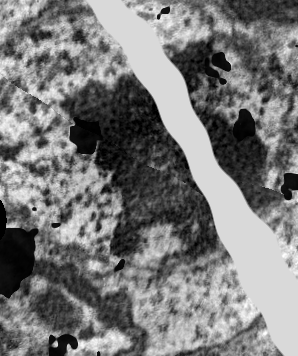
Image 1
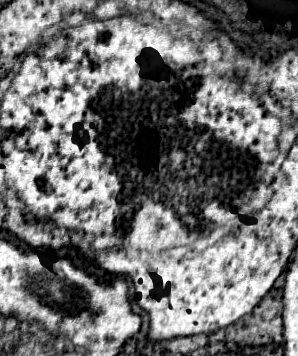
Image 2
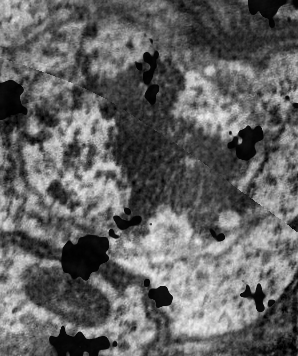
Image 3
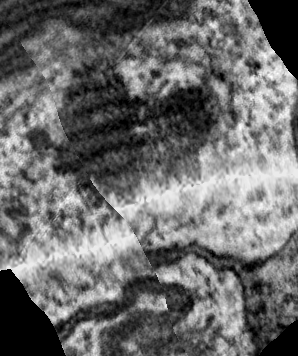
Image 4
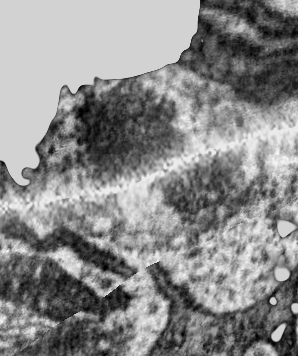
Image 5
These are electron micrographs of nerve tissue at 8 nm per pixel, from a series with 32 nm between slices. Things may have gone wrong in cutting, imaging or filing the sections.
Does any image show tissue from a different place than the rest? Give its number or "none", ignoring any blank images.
none

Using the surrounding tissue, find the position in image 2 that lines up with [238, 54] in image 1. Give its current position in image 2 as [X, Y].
[234, 72]

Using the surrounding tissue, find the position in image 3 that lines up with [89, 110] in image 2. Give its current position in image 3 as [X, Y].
[103, 117]

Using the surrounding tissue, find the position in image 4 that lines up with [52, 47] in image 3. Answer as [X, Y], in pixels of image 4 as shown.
[7, 146]

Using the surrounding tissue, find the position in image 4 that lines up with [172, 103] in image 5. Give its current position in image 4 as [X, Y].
[116, 77]

